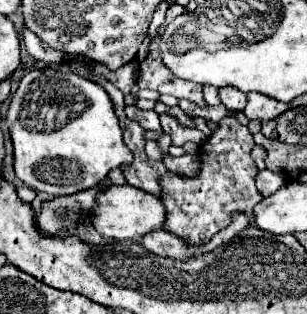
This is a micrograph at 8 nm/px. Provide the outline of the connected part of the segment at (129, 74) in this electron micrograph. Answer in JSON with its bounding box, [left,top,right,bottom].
[94,61,138,95]

